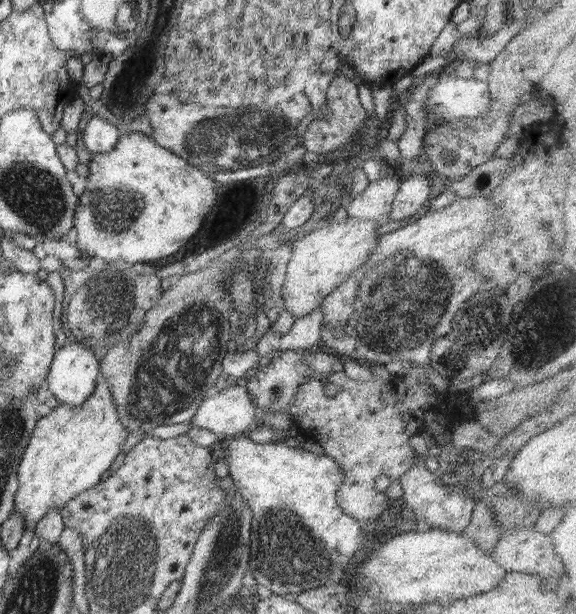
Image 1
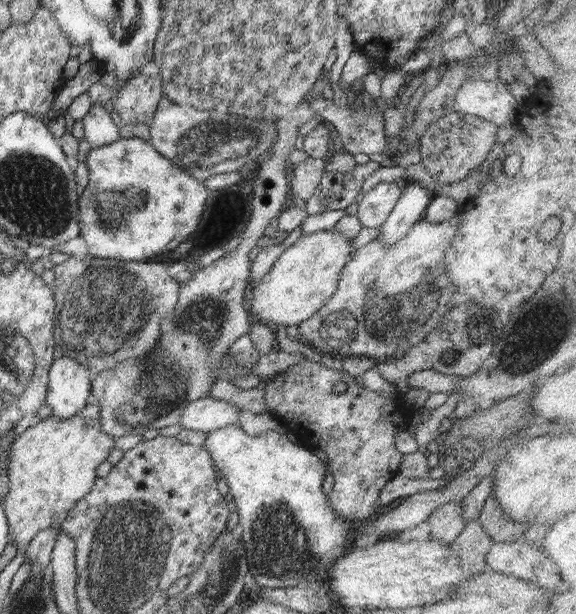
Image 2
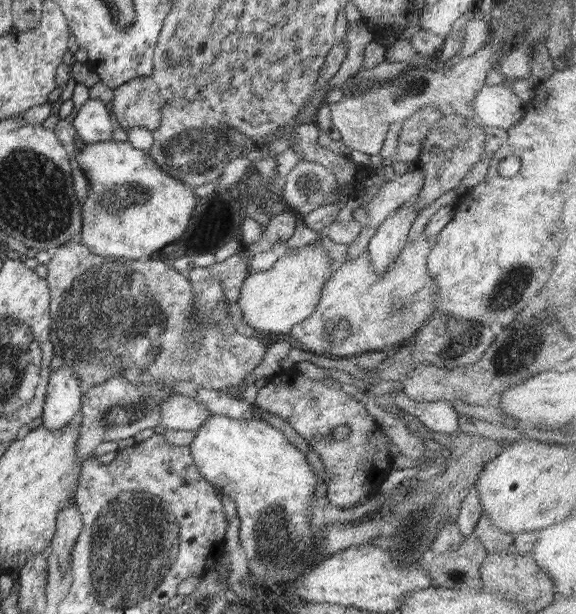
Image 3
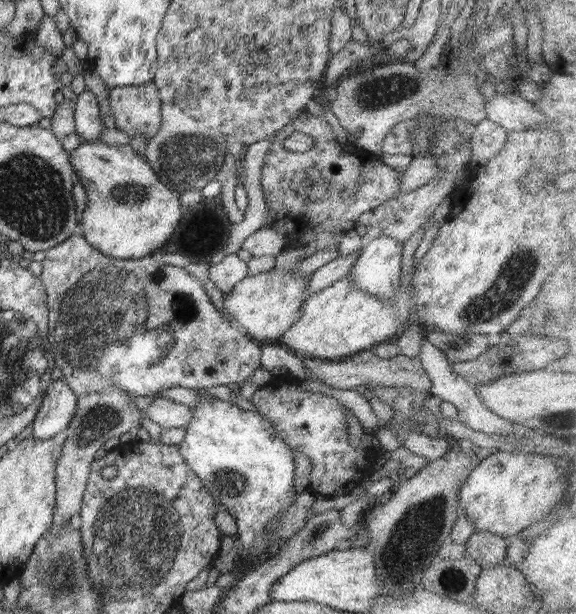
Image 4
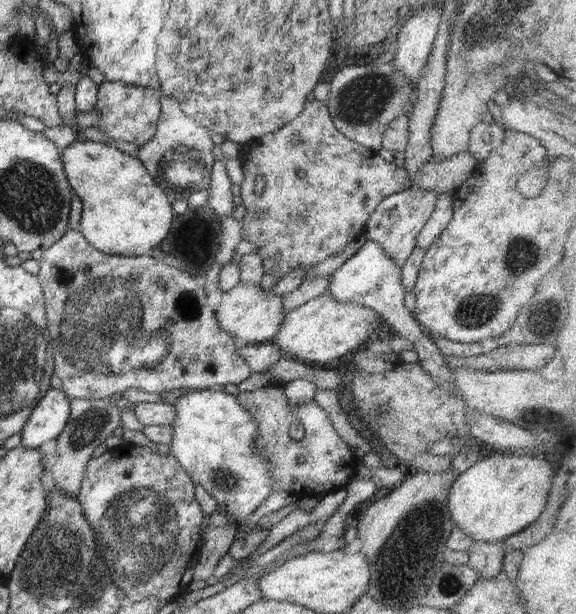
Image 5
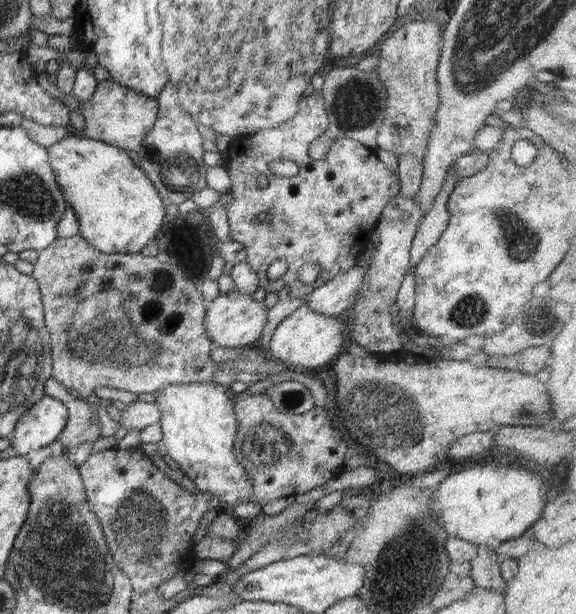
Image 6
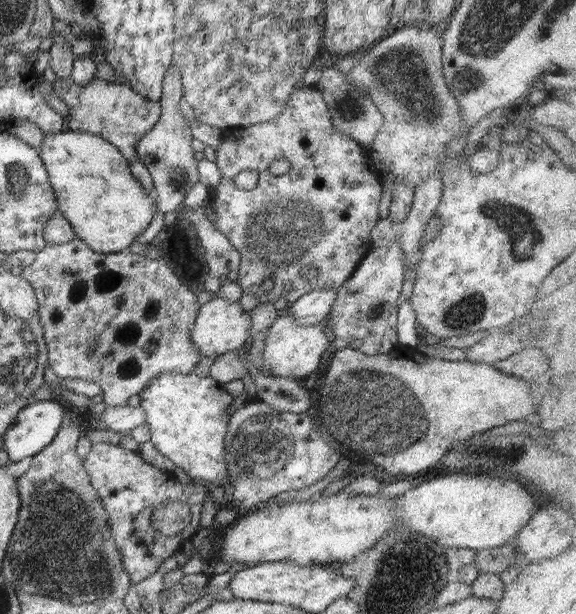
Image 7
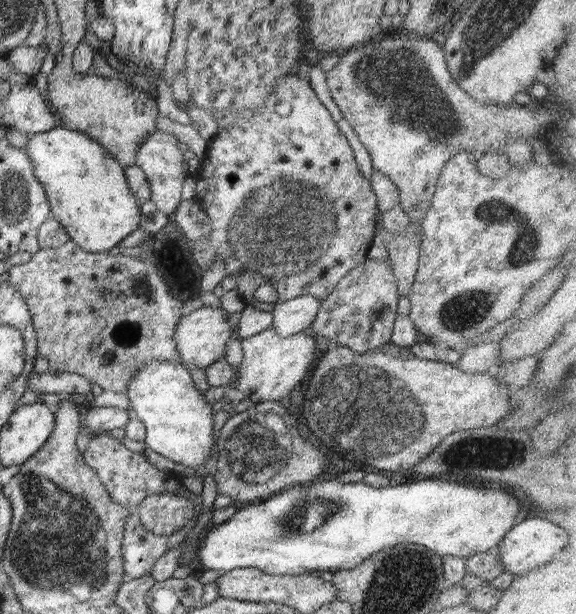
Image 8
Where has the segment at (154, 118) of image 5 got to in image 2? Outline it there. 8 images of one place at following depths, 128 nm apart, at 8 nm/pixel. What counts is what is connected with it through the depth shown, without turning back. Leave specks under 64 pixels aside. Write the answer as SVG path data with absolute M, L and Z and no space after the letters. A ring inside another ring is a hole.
M139 72L113 97L113 108L127 127L137 123L149 126L162 95L162 82L156 82L148 73Z

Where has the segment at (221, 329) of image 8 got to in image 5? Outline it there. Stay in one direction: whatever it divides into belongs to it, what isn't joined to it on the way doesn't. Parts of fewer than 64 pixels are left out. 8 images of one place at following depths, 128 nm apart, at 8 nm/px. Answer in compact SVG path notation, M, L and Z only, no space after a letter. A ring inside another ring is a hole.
M238 283L230 290L222 292L221 301L214 314L218 325L228 332L240 346L272 342L280 331L280 322L284 320L284 296L274 293L273 289L264 290L262 285Z

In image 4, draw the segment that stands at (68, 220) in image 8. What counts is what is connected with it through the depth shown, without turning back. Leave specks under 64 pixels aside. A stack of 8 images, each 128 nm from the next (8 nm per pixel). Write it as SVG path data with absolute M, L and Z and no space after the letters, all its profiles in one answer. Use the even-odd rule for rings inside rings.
M100 140L86 141L69 154L75 176L87 193L85 209L78 219L79 232L96 250L112 258L138 259L170 240L185 213L182 194L159 180L133 144L114 146Z

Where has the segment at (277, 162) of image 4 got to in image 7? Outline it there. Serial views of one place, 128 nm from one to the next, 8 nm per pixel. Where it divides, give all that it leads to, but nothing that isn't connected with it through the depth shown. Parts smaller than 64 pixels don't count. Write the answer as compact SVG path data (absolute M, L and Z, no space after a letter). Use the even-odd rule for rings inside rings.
M297 87L280 117L271 122L226 130L219 148L215 148L214 161L222 173L219 187L210 189L218 215L215 227L240 251L236 282L244 294L254 295L260 304L274 303L282 295L292 304L303 294L316 289L330 287L338 290L373 248L370 237L380 219L378 206L384 189L381 171L367 150L350 136L334 131L332 124L322 94L314 87ZM274 160L288 160L290 170L280 176L273 175L268 168ZM242 170L258 172L258 184L254 190L240 190L234 183L234 176ZM309 264L316 266L318 273L314 279L306 281L301 272ZM265 278L272 278L274 283L270 291L262 289Z

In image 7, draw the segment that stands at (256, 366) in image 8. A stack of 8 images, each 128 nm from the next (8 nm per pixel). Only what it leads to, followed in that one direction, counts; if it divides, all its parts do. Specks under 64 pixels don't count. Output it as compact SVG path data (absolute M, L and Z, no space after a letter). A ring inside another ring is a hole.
M290 315L277 317L268 328L268 339L264 341L262 362L276 377L306 380L322 362L322 354L334 343L325 323L317 325L298 325Z

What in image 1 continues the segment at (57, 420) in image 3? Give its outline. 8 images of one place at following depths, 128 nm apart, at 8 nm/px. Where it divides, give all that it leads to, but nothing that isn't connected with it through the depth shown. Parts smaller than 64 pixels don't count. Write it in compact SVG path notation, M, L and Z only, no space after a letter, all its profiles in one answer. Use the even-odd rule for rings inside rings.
M72 342L54 353L48 370L48 389L60 402L80 406L92 393L100 378L100 360L94 349Z

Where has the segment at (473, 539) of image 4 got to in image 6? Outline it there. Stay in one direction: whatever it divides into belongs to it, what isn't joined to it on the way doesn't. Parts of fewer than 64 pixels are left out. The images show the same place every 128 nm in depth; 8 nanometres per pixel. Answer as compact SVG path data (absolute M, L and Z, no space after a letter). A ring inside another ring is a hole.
M480 546L476 556L469 561L471 565L470 576L474 586L486 589L505 591L506 580L502 578L499 562L493 558L494 548Z

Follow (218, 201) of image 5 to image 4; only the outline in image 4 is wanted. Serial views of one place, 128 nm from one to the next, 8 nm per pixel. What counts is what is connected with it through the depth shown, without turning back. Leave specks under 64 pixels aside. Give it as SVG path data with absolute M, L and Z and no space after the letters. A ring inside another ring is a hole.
M227 153L220 172L216 174L216 179L223 185L223 190L220 194L223 201L222 205L226 209L228 219L233 224L238 224L238 222L244 220L244 211L238 209L238 205L235 202L235 189L240 183L238 176L235 174L235 168L239 166L239 159L239 157Z

